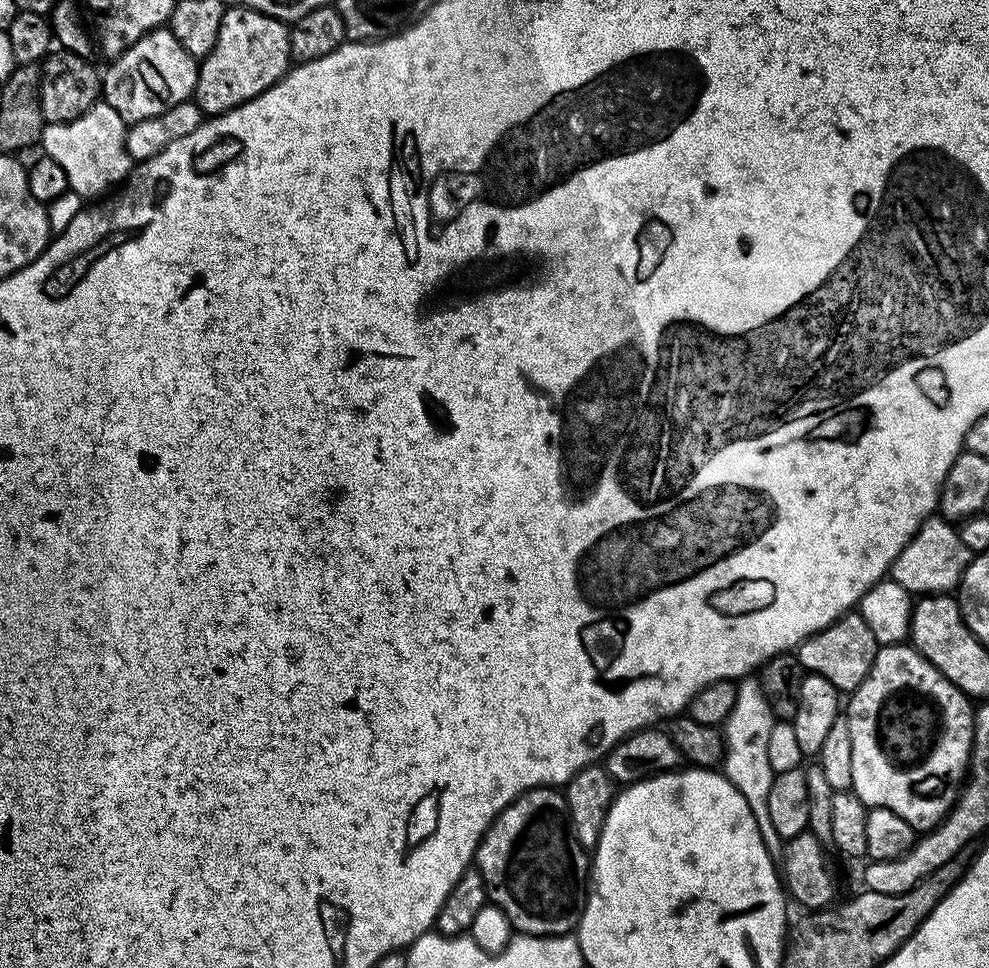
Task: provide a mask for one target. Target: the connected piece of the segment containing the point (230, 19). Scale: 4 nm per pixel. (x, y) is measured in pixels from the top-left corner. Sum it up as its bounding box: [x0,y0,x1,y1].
[194,7,292,118]

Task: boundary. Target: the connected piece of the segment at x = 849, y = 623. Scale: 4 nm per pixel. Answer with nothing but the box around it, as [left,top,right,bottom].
[798,610,878,694]

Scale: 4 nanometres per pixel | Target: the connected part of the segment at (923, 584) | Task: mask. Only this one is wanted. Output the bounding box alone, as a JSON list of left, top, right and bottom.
[890,516,972,594]

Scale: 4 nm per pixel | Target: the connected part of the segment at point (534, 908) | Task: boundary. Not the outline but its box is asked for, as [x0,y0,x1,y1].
[486,790,590,936]

